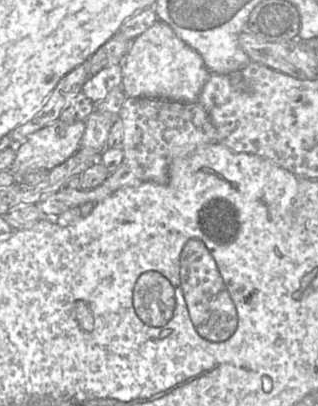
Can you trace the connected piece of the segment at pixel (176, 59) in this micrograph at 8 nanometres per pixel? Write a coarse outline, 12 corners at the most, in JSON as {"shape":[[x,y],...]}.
{"shape":[[157,21],[122,58],[127,97],[193,103],[200,54]]}

